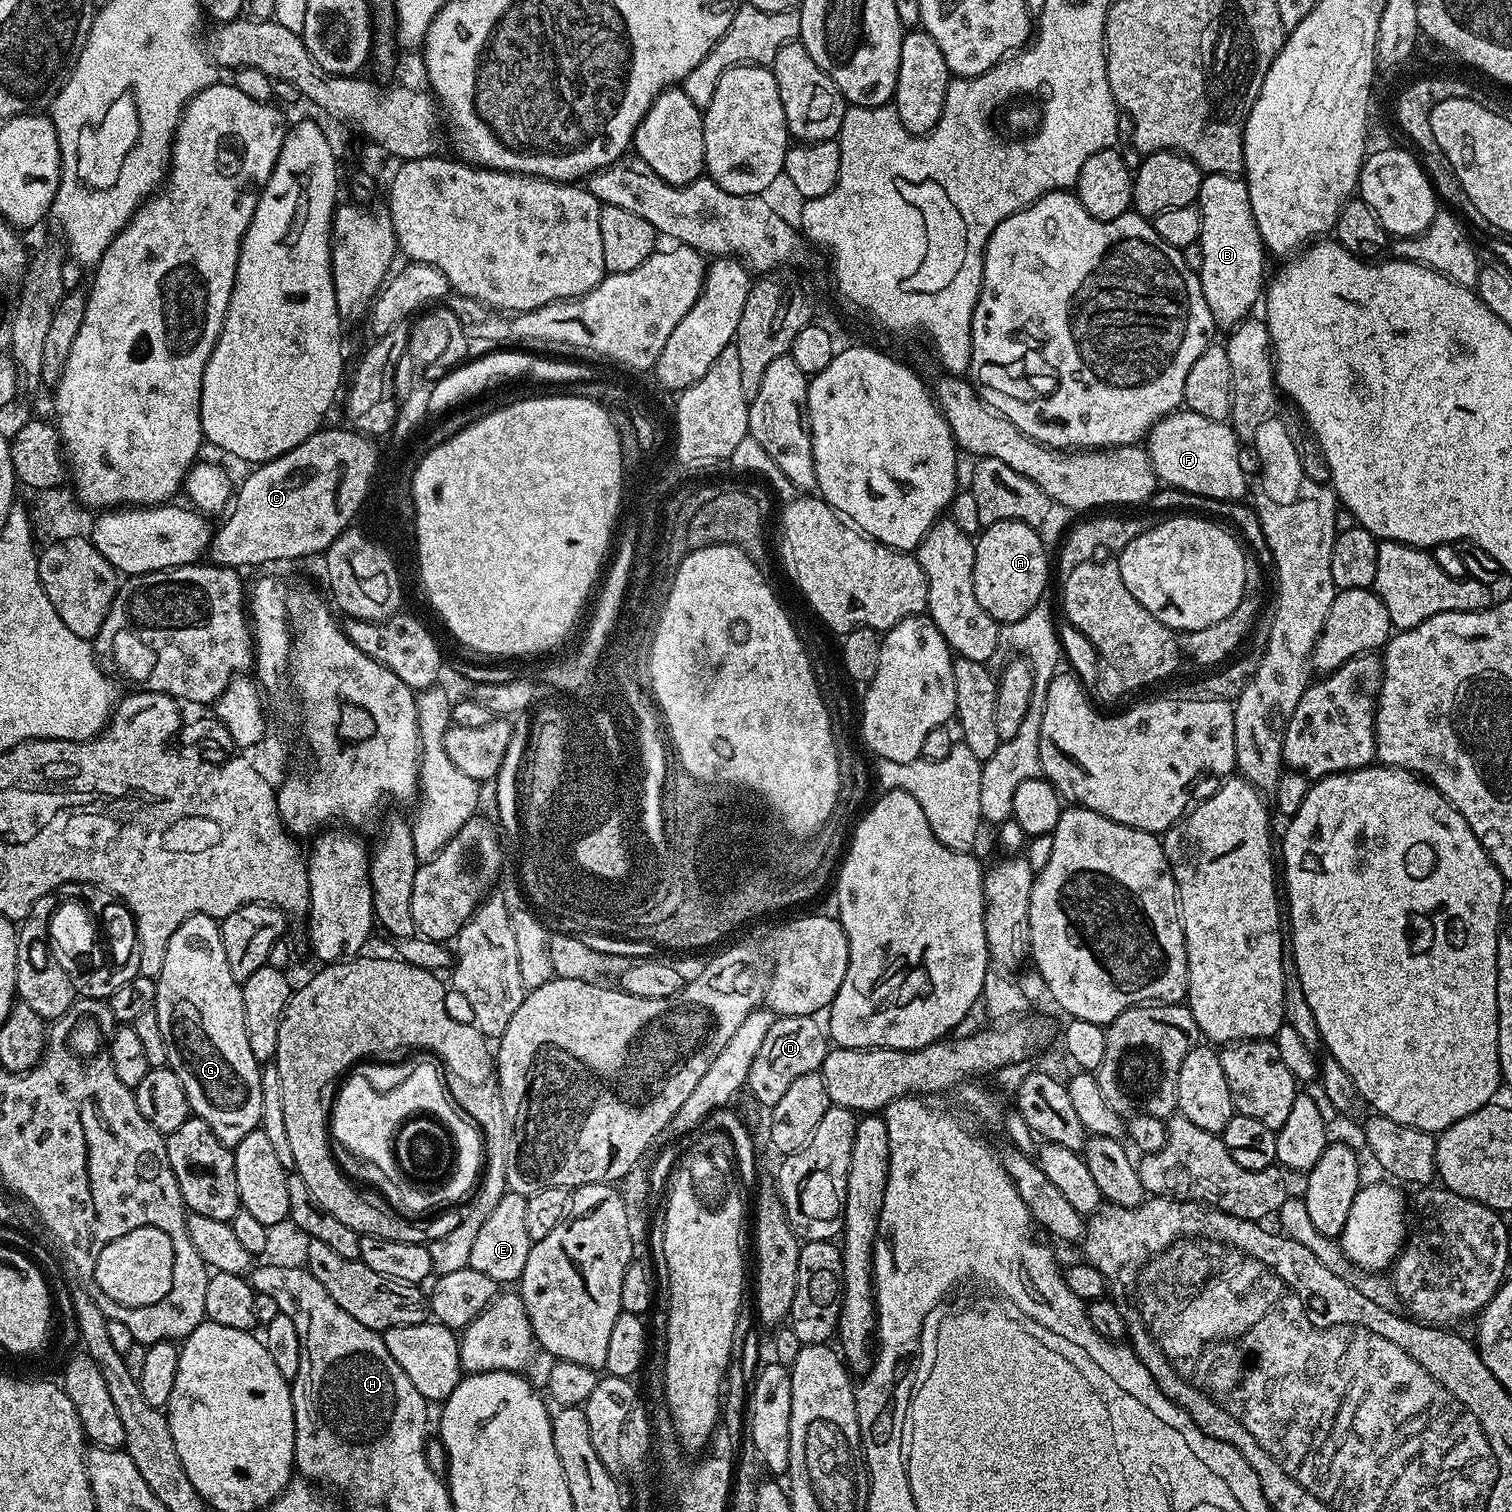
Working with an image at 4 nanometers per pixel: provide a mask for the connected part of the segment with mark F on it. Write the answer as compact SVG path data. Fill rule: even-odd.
M1187 410L1163 416L1146 437L1146 451L1157 481L1205 500L1240 502L1249 495L1250 476L1248 480L1240 465L1240 447L1241 441L1231 423L1202 418L1202 414Z

